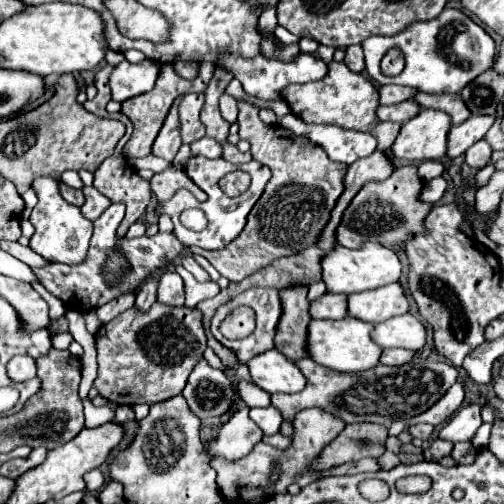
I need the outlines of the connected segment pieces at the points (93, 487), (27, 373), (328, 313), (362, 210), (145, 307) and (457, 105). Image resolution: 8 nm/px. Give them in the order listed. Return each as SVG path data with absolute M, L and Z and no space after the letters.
M94 469L84 475L84 483L88 491L98 491L104 485L104 473L100 469Z
M16 355L8 363L8 377L12 381L28 381L36 377L36 363L28 355Z
M326 293L310 303L312 319L342 319L346 315L346 295Z
M398 167L386 181L366 183L360 193L352 199L348 209L342 215L342 221L336 229L336 241L342 247L358 247L360 243L372 239L382 245L402 245L408 235L422 231L424 217L430 211L428 203L416 201L422 183L418 179L416 167Z
M156 279L144 281L144 287L140 287L140 291L136 293L136 309L138 311L146 313L156 303L156 287L158 287Z
M416 93L412 97L422 109L430 107L430 109L440 109L446 111L452 119L452 125L458 125L462 121L466 121L470 117L468 107L464 105L464 101L460 99L460 95L426 95L426 93Z

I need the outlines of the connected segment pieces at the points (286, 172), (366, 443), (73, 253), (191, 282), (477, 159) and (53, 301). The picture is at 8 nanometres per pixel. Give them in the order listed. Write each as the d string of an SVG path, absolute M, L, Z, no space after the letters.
M238 99L238 111L240 139L250 141L252 157L272 171L272 179L268 181L258 203L252 207L244 231L234 241L218 251L206 251L198 247L190 249L192 255L206 257L214 269L230 281L242 281L260 267L266 267L276 257L292 255L304 247L312 247L318 233L328 223L336 199L342 195L342 179L348 169L344 163L330 161L322 147L304 143L304 139L296 139L292 131L282 129L280 125L266 125L258 117L258 105Z
M372 423L346 425L342 433L322 451L322 457L316 459L316 469L334 467L364 457L380 457L384 453L386 437L388 429L384 425Z
M40 177L40 179L36 179L36 183L32 183L32 187L38 193L38 205L30 213L30 223L36 229L30 239L30 247L52 263L74 265L86 257L88 241L92 237L92 221L88 221L80 213L80 207L70 205L68 201L62 199L58 185L60 185L60 181L54 177Z
M182 265L176 267L176 271L180 273L180 277L184 279L184 291L186 291L186 303L188 305L196 305L204 299L210 299L210 297L216 297L220 293L220 287L214 283L214 281L208 281L208 283L198 283L192 273L188 273Z
M486 139L474 143L466 151L466 163L470 167L484 167L484 165L490 163L490 159L492 159L492 147L490 147L490 143Z
M33 283L32 287L39 292L40 296L48 303L49 316L51 320L57 320L63 316L66 312L66 305L52 295L46 288L40 283Z

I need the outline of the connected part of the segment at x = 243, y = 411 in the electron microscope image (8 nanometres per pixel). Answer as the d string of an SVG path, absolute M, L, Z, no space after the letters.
M240 407L222 427L214 445L208 447L208 453L210 457L224 455L226 459L238 459L248 455L252 447L262 441L262 437L262 429L248 417L248 407Z

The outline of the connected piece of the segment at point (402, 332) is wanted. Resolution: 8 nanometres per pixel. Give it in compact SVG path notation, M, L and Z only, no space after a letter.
M400 315L384 323L378 323L370 337L382 349L402 347L402 349L418 351L426 341L426 329L416 315Z

